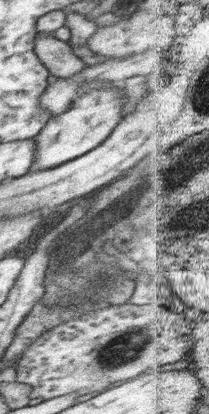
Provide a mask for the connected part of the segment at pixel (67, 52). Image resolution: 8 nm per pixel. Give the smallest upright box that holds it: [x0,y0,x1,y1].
[34,33,87,78]

